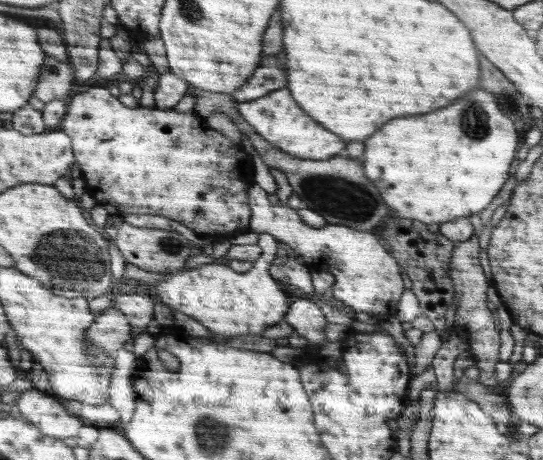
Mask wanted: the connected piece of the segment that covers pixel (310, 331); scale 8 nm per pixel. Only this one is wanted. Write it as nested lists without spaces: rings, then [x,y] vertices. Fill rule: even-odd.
[[[295,297],[292,300],[291,309],[288,310],[284,322],[288,323],[296,332],[306,338],[308,343],[319,345],[320,342],[326,343],[326,317],[314,301],[308,301],[307,298]]]

